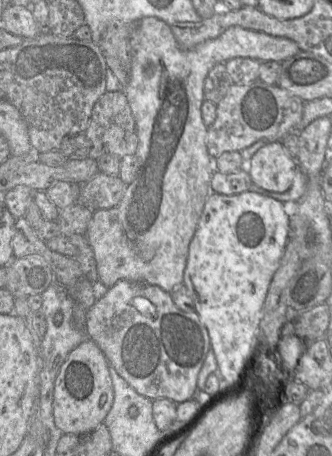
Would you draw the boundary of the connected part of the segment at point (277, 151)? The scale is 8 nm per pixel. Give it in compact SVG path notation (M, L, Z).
M281 141L261 147L247 163L253 184L271 192L284 193L292 185L299 166Z

